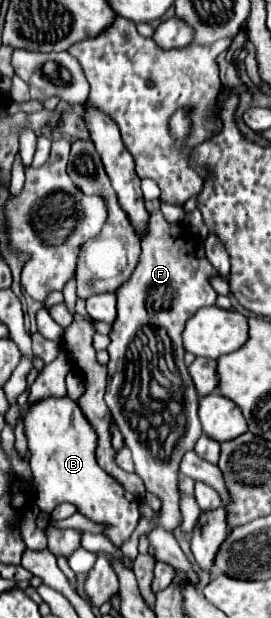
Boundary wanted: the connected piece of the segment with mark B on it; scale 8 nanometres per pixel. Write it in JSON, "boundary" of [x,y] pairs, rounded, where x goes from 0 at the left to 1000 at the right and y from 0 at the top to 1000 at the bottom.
{"boundary":[[[185,641],[111,654],[89,667],[89,706],[103,712],[125,767],[118,799],[133,819],[162,828],[192,828],[214,816],[258,812],[332,841],[399,848],[384,864],[428,883],[450,883],[517,838],[517,809],[354,751],[354,702],[288,654],[251,641]]]}

